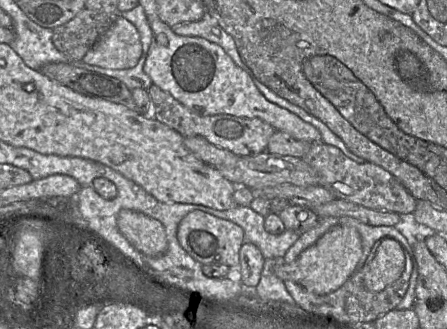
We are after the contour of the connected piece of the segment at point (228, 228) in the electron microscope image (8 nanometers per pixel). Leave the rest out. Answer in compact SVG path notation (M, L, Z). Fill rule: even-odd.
M194 210L179 223L177 239L181 247L201 265L239 266L239 251L244 244L244 231L231 221L215 217L200 210Z

